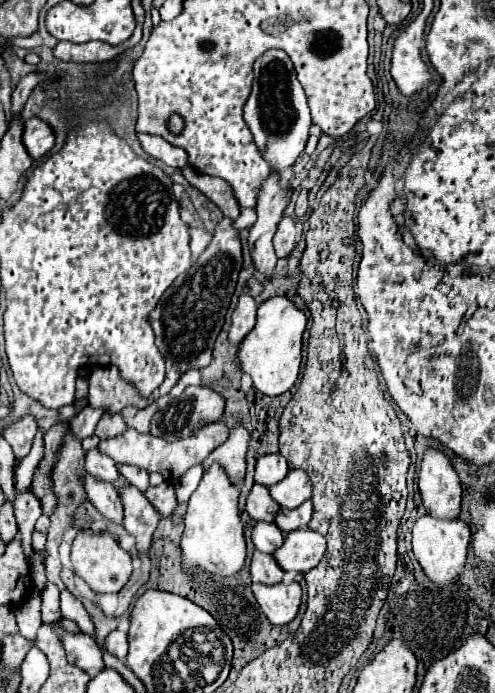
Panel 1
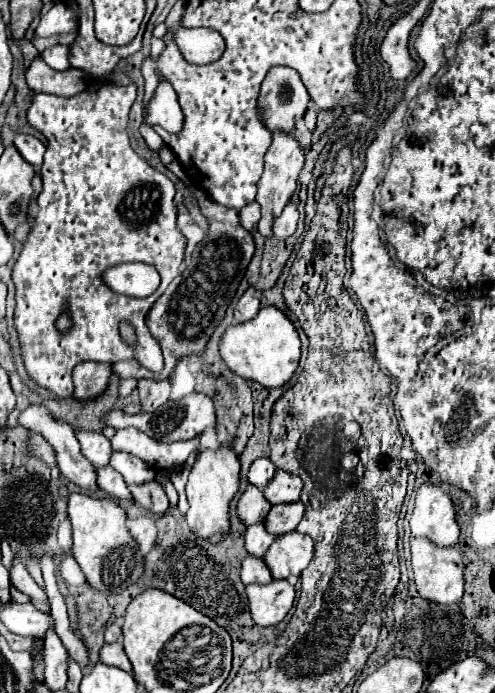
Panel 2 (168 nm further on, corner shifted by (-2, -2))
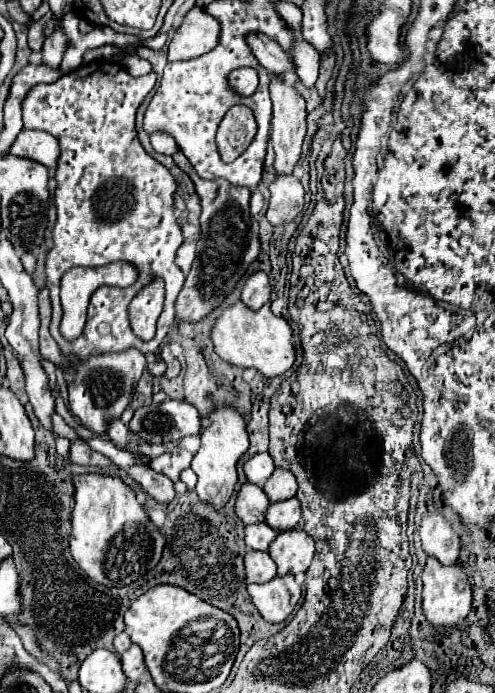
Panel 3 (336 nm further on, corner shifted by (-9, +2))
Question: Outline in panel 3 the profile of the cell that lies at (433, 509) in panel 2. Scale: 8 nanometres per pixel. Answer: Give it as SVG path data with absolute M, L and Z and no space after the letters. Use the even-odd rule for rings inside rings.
M437 510L425 512L421 526L419 526L419 536L421 536L423 550L429 556L435 556L441 564L457 562L461 540L453 524L441 512Z

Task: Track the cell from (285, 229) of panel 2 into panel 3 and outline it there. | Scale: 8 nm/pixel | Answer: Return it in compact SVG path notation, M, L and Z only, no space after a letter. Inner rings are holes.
M275 176L275 180L269 186L271 190L271 200L269 200L269 210L267 210L267 220L275 226L283 226L287 222L293 222L301 210L303 210L303 186L299 180L291 176Z

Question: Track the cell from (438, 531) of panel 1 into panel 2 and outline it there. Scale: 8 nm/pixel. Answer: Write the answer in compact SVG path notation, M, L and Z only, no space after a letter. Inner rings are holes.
M412 538L410 552L412 552L412 572L414 572L414 582L416 582L418 594L424 600L440 604L440 606L456 604L464 594L460 550L458 548L436 548L436 546L428 544L428 540Z

